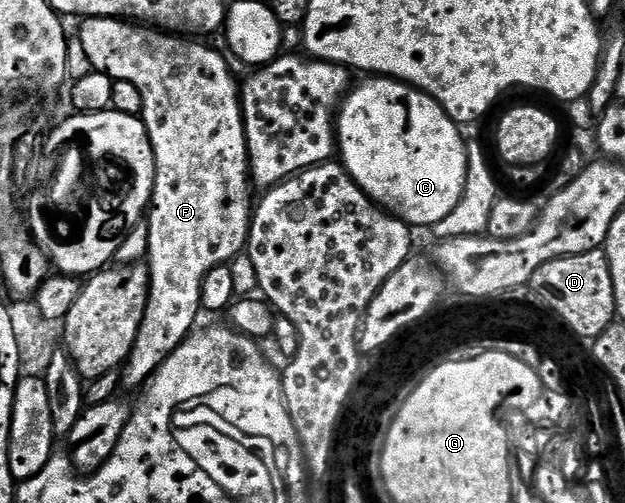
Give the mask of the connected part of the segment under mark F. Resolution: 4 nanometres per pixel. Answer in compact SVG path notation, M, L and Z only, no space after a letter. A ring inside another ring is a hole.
M91 16L80 24L79 38L93 71L102 72L113 81L131 82L139 90L143 98L140 117L145 121L157 163L153 198L147 212L148 304L135 344L121 370L124 388L138 391L196 327L197 316L202 311L202 284L208 272L235 260L248 245L255 195L249 174L239 80L233 77L228 62L215 49L197 44L201 42L196 39L112 16Z

